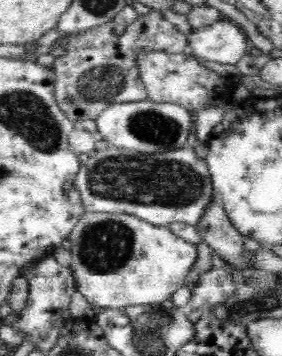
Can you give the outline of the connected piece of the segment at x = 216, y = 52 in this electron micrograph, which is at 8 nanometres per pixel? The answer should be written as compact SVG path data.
M221 18L213 24L193 30L188 44L194 55L221 64L236 64L247 54L247 35L237 23Z

